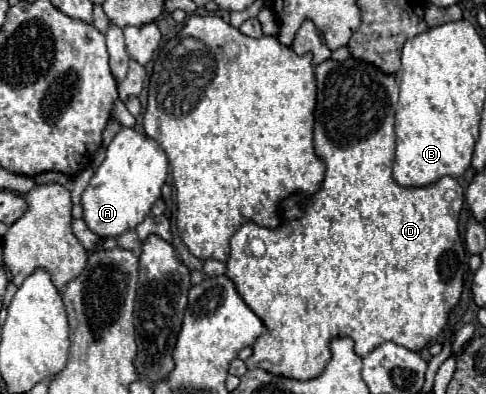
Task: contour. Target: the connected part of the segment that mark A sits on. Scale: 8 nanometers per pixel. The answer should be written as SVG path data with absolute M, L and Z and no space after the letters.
M120 127L112 143L106 147L106 159L96 169L84 195L84 221L96 235L118 237L128 229L134 229L152 209L160 197L160 189L168 177L168 157L156 139L132 129Z

